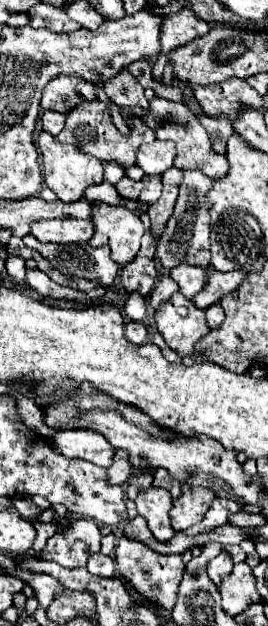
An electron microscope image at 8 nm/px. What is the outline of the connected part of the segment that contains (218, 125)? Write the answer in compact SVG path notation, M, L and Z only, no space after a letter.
M196 114L198 122L206 128L210 142L214 146L214 152L224 154L224 142L234 134L232 122L226 114L216 114L216 116L206 116L206 114Z

